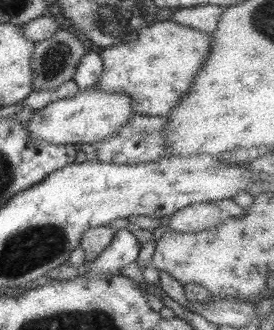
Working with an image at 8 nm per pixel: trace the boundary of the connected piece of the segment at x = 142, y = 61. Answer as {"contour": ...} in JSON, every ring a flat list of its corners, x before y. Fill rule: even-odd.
{"contour":[[157,20,137,30,133,41,98,50,103,60,103,71,94,88,105,93,130,95,137,115,166,117,182,100,197,72,202,69,211,52,212,34,171,20]]}

